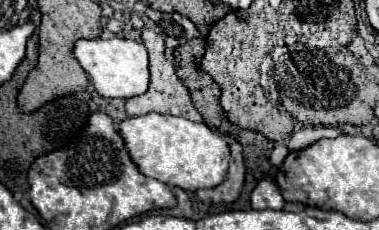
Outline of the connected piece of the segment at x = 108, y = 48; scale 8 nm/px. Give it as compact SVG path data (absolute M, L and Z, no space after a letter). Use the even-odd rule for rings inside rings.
M123 37L77 39L73 45L73 55L81 63L81 67L89 73L89 77L101 97L129 99L135 95L143 95L149 87L147 49L141 41L131 41L131 39L123 39Z

